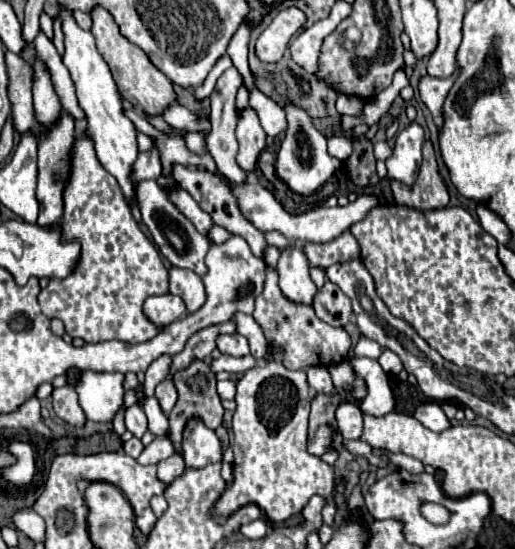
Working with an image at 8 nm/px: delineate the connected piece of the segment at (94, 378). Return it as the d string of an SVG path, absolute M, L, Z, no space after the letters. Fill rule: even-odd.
M85 370L75 386L79 394L79 404L85 416L93 422L111 422L119 412L125 396L123 388L125 374L109 372L97 374L93 370Z

